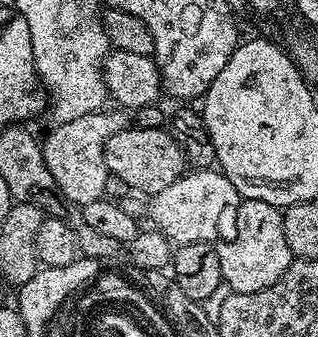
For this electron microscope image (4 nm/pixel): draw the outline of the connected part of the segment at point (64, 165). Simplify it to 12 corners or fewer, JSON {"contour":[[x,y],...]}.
{"contour":[[123,110],[86,113],[43,140],[60,195],[105,198],[104,146],[130,123]]}

